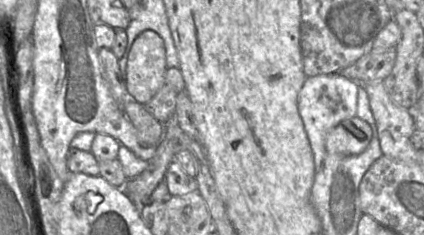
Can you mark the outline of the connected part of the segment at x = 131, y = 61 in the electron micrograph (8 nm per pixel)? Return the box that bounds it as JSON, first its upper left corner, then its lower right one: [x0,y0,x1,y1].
[124,30,166,102]

